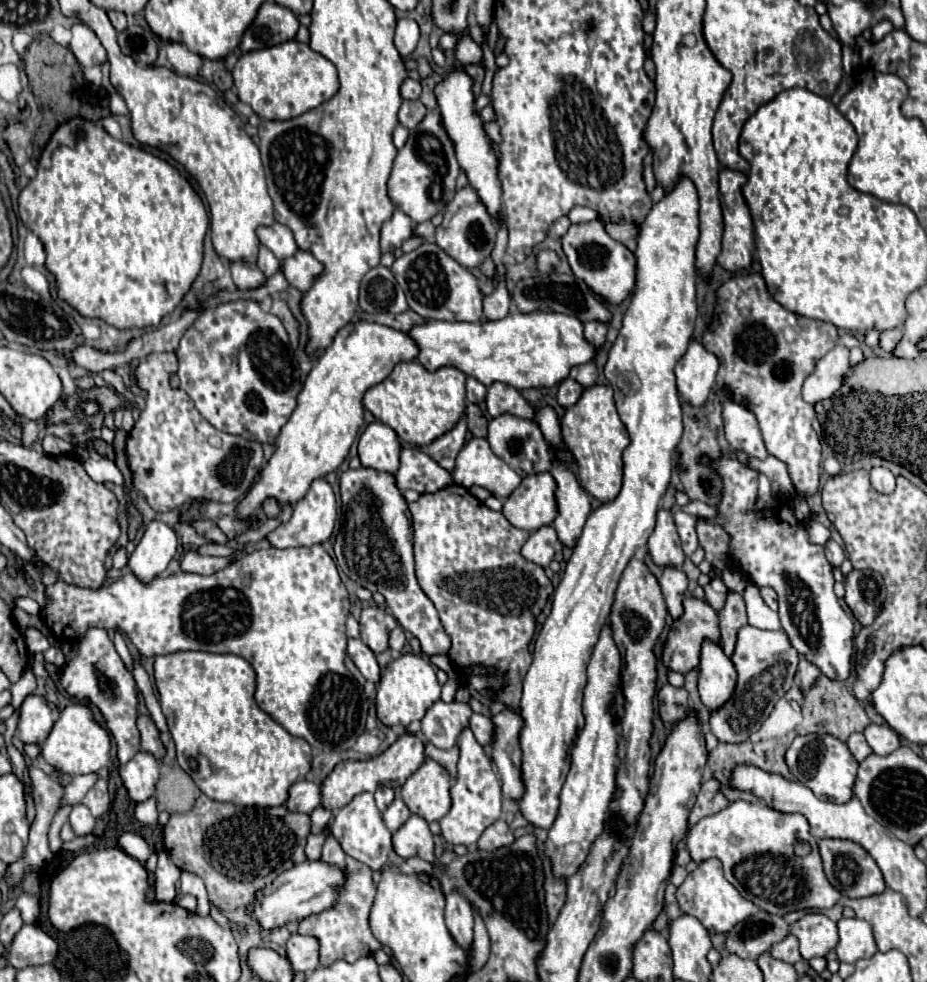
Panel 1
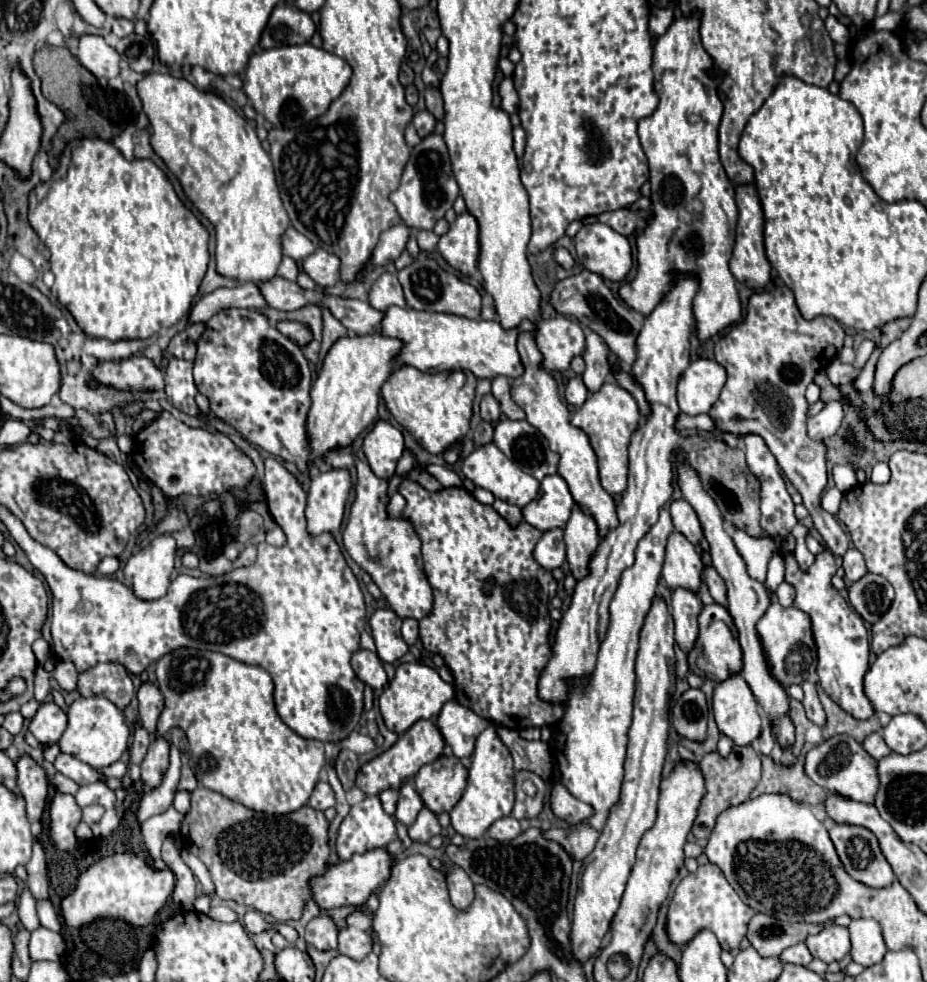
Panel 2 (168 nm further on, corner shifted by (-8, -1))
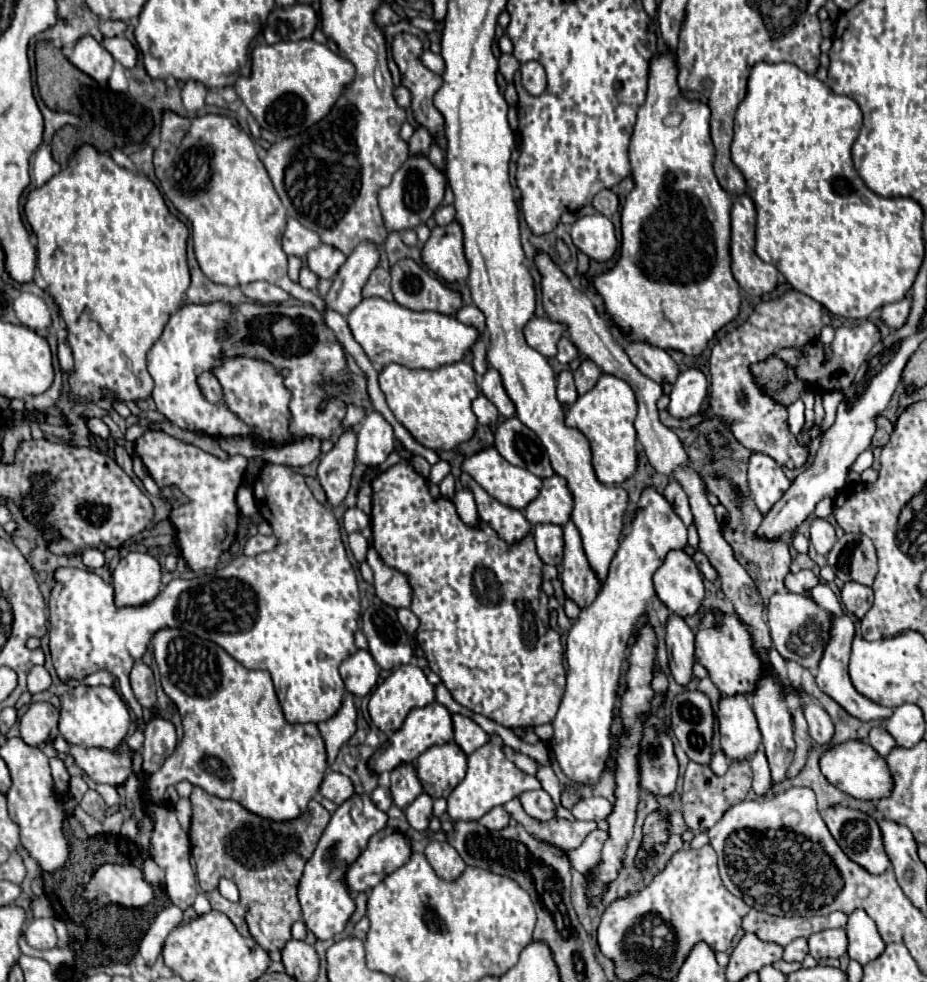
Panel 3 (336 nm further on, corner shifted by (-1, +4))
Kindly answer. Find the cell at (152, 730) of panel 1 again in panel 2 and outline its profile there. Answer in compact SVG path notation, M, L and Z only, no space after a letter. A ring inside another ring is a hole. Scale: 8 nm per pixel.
M142 683L142 687L138 689L138 701L140 701L140 721L144 725L144 729L150 733L152 739L156 739L156 725L158 725L158 717L162 713L164 707L164 697L158 691L158 687L154 687L152 683Z

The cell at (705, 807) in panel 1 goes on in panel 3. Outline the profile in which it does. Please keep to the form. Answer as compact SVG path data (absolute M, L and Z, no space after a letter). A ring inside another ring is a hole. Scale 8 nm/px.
M689 762L685 770L685 780L683 780L683 816L687 826L693 832L705 832L713 824L721 820L721 816L735 806L737 802L745 800L747 792L751 790L751 768L747 762L733 762L727 770L725 776L715 776L709 766L701 766L695 762Z

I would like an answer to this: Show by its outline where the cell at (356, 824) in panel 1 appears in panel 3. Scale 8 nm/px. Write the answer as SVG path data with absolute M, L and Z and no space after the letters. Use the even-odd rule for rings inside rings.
M355 794L345 800L331 816L327 828L323 830L313 856L307 860L301 880L297 898L303 908L303 920L307 928L319 938L329 940L335 934L343 932L345 924L349 922L351 914L355 912L355 900L349 886L343 882L347 874L347 866L359 858L359 854L367 848L367 842L373 834L387 826L387 814L381 812L367 794Z

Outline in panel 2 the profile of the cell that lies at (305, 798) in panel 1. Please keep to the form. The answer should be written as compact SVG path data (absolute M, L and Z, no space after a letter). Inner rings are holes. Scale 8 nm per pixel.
M318 781L318 785L314 787L310 799L308 799L308 805L316 811L326 811L328 807L334 807L334 791L328 783L324 781Z

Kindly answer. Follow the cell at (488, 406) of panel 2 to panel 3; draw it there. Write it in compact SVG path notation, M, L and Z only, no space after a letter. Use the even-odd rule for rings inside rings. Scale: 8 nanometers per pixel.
M479 394L473 400L473 412L479 418L479 424L495 424L499 420L499 412L495 410L495 406L491 406L491 402L487 402L487 398L483 398L483 394Z

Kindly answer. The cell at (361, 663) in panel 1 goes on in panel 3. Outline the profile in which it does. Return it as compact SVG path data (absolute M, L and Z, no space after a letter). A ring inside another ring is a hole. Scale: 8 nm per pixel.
M357 650L353 656L349 656L341 664L339 672L345 682L345 688L357 698L369 694L371 688L377 684L379 676L379 668L367 650Z

